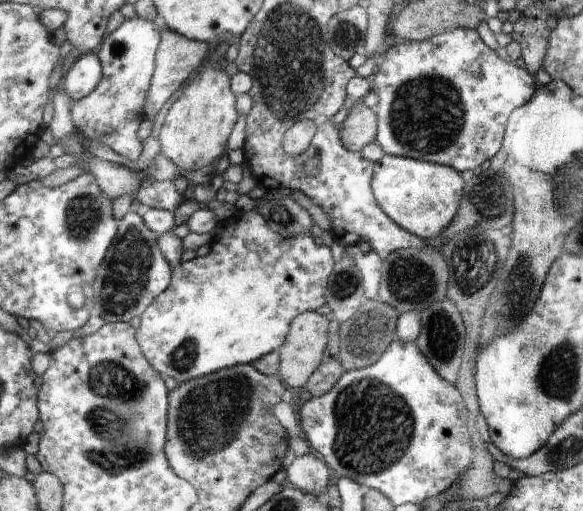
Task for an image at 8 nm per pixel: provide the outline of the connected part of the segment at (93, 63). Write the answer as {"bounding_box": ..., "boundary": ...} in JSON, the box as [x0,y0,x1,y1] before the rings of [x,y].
{"bounding_box":[61,52,103,101],"boundary":[[[97,52],[84,53],[62,79],[61,86],[74,101],[82,100],[103,79],[103,63]]]}

